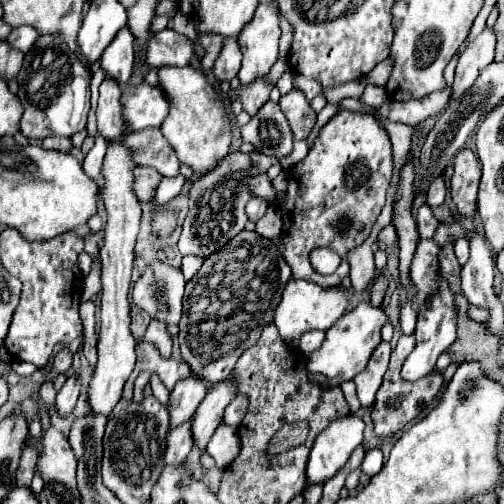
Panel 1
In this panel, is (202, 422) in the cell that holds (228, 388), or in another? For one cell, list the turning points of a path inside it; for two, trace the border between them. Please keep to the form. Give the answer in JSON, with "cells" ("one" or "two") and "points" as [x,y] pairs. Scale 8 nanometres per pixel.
{"cells":"one","points":[[210,404]]}

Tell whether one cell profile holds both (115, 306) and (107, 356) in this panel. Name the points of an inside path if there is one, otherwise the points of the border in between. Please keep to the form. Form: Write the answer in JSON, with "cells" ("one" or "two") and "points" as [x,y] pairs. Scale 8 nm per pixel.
{"cells":"one","points":[[113,330]]}

